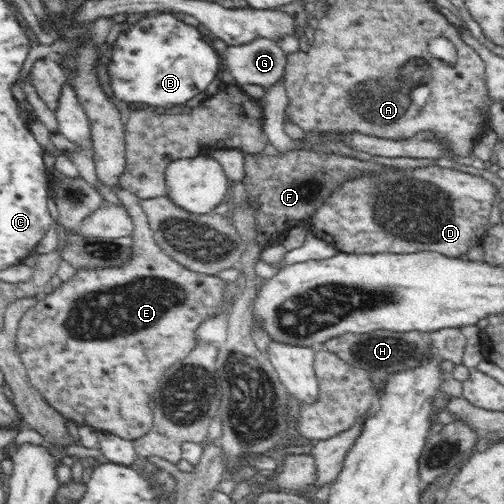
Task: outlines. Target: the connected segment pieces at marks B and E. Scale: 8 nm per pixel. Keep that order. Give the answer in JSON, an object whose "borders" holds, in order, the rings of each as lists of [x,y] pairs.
{"borders":[[[[164,12],[140,20],[128,34],[116,40],[114,60],[108,70],[116,98],[148,106],[174,106],[186,104],[186,100],[206,90],[218,72],[218,54],[197,28],[186,26],[172,13]]],[[[117,186],[113,190],[117,194],[119,201],[128,209],[128,214],[134,219],[135,232],[132,238],[132,256],[122,264],[122,266],[112,266],[110,268],[82,268],[66,282],[61,282],[60,285],[54,287],[52,292],[47,294],[46,298],[40,300],[33,308],[30,308],[24,316],[19,320],[16,338],[18,347],[20,347],[20,360],[24,364],[24,369],[27,370],[28,381],[33,382],[34,386],[44,400],[52,405],[60,414],[67,418],[76,420],[76,424],[88,424],[100,430],[108,430],[120,438],[125,438],[129,441],[134,441],[145,434],[148,434],[154,426],[154,412],[151,407],[152,394],[157,390],[158,384],[162,381],[164,374],[168,368],[171,368],[176,362],[184,360],[196,346],[199,345],[198,330],[200,326],[218,316],[221,311],[225,310],[225,303],[228,296],[235,296],[240,292],[241,284],[228,282],[216,276],[205,276],[197,274],[195,271],[189,270],[187,267],[180,266],[180,263],[172,261],[166,253],[161,250],[161,247],[154,239],[154,232],[150,229],[144,207],[141,204],[141,198],[136,196],[132,191],[124,187]]]]}

